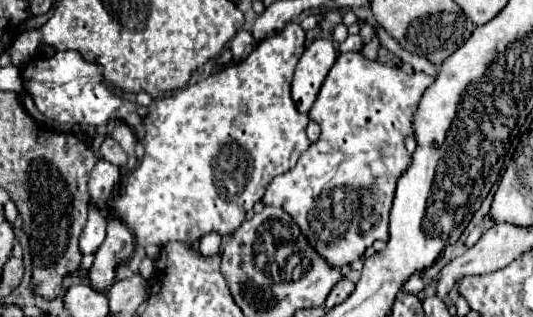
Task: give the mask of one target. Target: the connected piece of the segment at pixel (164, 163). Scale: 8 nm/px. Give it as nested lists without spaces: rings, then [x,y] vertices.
[[[291,21],[291,23],[287,23],[287,25],[281,29],[281,33],[277,33],[277,35],[269,37],[269,39],[263,39],[263,41],[251,51],[251,55],[249,55],[247,59],[243,59],[243,61],[239,61],[239,63],[235,63],[235,65],[229,65],[229,67],[225,67],[225,71],[219,71],[219,73],[215,73],[215,75],[211,75],[211,77],[207,77],[207,79],[203,79],[203,81],[199,81],[199,83],[195,83],[195,85],[177,89],[177,91],[173,91],[169,97],[155,97],[149,107],[143,107],[143,105],[137,105],[137,103],[133,103],[133,101],[129,101],[129,99],[117,97],[117,95],[107,87],[107,83],[105,83],[105,79],[103,79],[103,67],[101,67],[97,61],[87,61],[87,59],[85,59],[81,53],[77,53],[77,51],[57,51],[57,53],[51,55],[51,57],[35,57],[35,59],[31,59],[27,65],[23,65],[23,69],[21,69],[21,79],[23,79],[25,91],[27,91],[27,95],[31,95],[35,107],[37,107],[45,117],[49,117],[49,119],[53,119],[53,121],[57,121],[57,123],[99,126],[109,123],[111,119],[119,119],[119,121],[123,121],[125,125],[129,123],[129,125],[135,129],[139,143],[145,147],[145,155],[143,155],[141,163],[133,169],[133,173],[129,173],[127,185],[125,185],[125,193],[123,193],[119,199],[115,199],[115,201],[111,203],[111,213],[113,213],[113,217],[117,217],[119,221],[123,221],[123,223],[133,231],[135,243],[137,243],[137,245],[145,247],[145,245],[155,243],[155,245],[161,247],[161,245],[165,245],[165,243],[169,243],[169,241],[199,241],[203,235],[207,235],[207,233],[211,233],[211,231],[217,231],[217,233],[221,233],[221,235],[233,233],[233,231],[239,229],[239,225],[245,221],[245,213],[251,211],[257,201],[261,201],[261,197],[265,195],[265,189],[267,189],[267,185],[273,181],[273,177],[277,177],[277,175],[289,171],[289,169],[297,163],[297,159],[301,157],[301,153],[307,151],[309,139],[307,139],[307,135],[305,135],[305,129],[307,129],[307,123],[309,123],[309,115],[307,115],[307,113],[299,113],[299,111],[295,109],[293,99],[291,99],[291,79],[293,79],[295,65],[297,65],[299,57],[303,55],[303,51],[305,51],[305,31],[301,29],[299,23],[293,23],[293,21]]]

